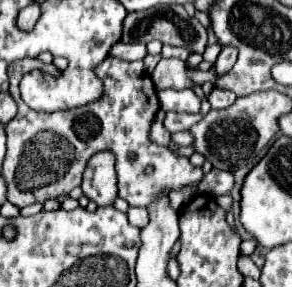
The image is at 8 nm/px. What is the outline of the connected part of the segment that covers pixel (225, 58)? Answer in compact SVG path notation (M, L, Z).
M223 46L217 62L215 62L215 68L217 68L217 74L225 74L233 68L233 64L237 62L237 48L233 46Z

